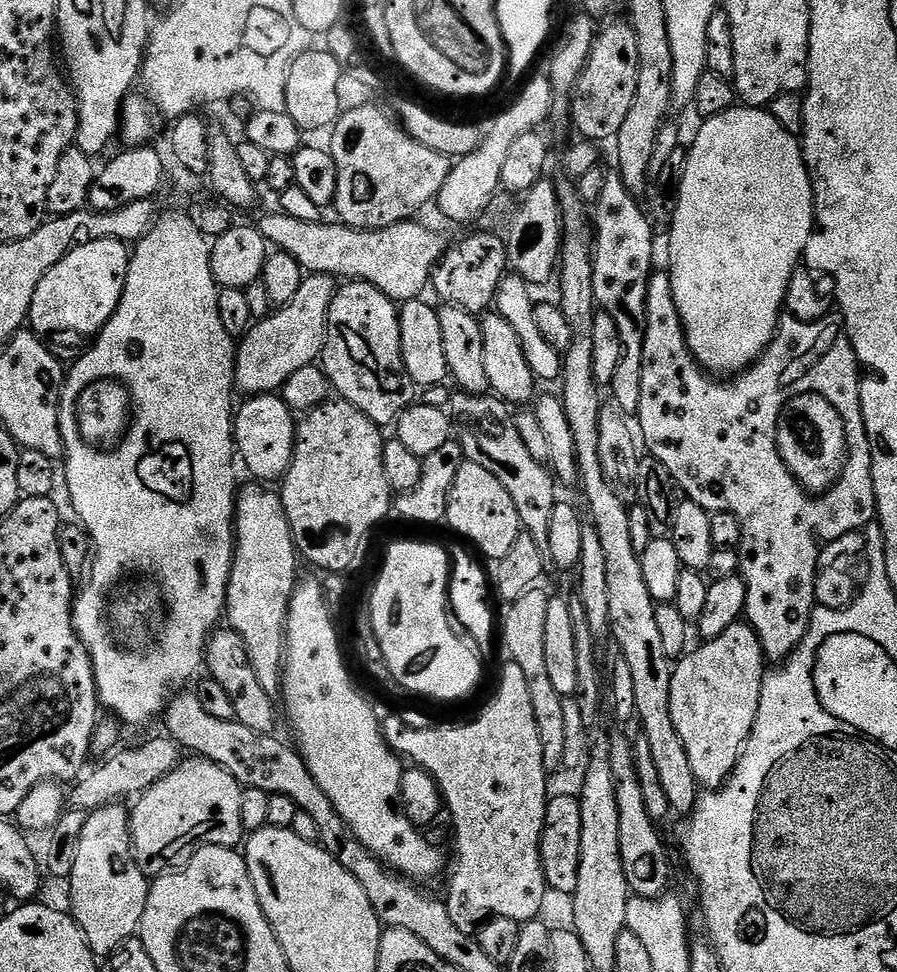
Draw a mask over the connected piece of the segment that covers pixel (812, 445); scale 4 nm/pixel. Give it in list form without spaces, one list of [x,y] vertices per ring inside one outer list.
[[[815,389],[795,392],[785,397],[784,402],[786,406],[783,407],[776,431],[780,457],[806,492],[823,494],[839,481],[847,460],[845,423],[828,396]]]

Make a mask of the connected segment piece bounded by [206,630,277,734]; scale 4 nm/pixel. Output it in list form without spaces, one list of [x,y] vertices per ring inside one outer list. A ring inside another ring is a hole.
[[[217,630],[213,632],[212,639],[208,642],[208,655],[206,657],[206,672],[211,679],[218,682],[230,694],[230,702],[234,702],[236,721],[246,726],[249,730],[263,733],[275,733],[276,704],[273,693],[267,692],[258,682],[258,674],[248,661],[248,651],[238,633],[231,630]]]

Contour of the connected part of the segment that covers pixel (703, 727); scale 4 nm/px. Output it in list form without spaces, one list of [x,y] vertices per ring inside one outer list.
[[[737,622],[718,634],[718,638],[705,640],[697,652],[689,651],[673,667],[670,682],[670,714],[674,718],[674,730],[686,746],[686,755],[690,757],[690,770],[694,770],[697,784],[708,790],[719,790],[728,783],[728,777],[736,769],[744,744],[752,733],[752,727],[758,714],[758,702],[762,682],[766,675],[766,657],[756,631],[746,622]]]

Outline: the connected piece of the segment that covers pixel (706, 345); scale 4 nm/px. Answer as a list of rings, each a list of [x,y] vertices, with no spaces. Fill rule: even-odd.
[[[737,106],[731,108],[729,112],[723,112],[718,114],[714,118],[704,120],[701,123],[701,128],[697,130],[696,137],[692,140],[692,148],[687,149],[688,161],[684,167],[684,177],[682,178],[682,186],[680,187],[680,196],[678,197],[678,206],[675,212],[671,213],[670,220],[672,220],[672,233],[668,236],[668,265],[666,265],[666,271],[670,282],[672,283],[672,293],[674,294],[674,302],[678,306],[678,314],[680,315],[680,321],[684,323],[684,333],[686,334],[686,342],[688,343],[688,349],[692,351],[692,355],[695,356],[696,361],[700,363],[700,367],[709,374],[720,374],[716,372],[732,372],[728,374],[739,374],[746,368],[752,367],[756,363],[758,357],[768,349],[768,343],[776,337],[776,329],[780,327],[780,318],[785,311],[784,299],[786,298],[786,290],[790,286],[790,278],[794,274],[796,268],[801,267],[804,259],[804,251],[806,250],[806,242],[810,242],[810,234],[814,227],[814,221],[816,218],[816,203],[812,197],[812,179],[808,173],[808,167],[804,161],[804,149],[801,141],[795,136],[791,136],[787,130],[778,123],[777,120],[772,117],[771,111],[764,108],[753,108],[751,106]]]

